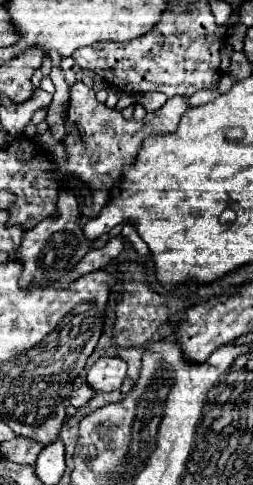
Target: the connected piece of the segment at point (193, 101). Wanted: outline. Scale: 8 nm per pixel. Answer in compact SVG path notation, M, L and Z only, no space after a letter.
M214 88L214 90L200 90L200 92L196 92L196 94L192 94L192 96L188 98L188 104L190 104L190 106L208 104L208 102L212 102L218 94L220 94L220 92L218 92L216 88Z

